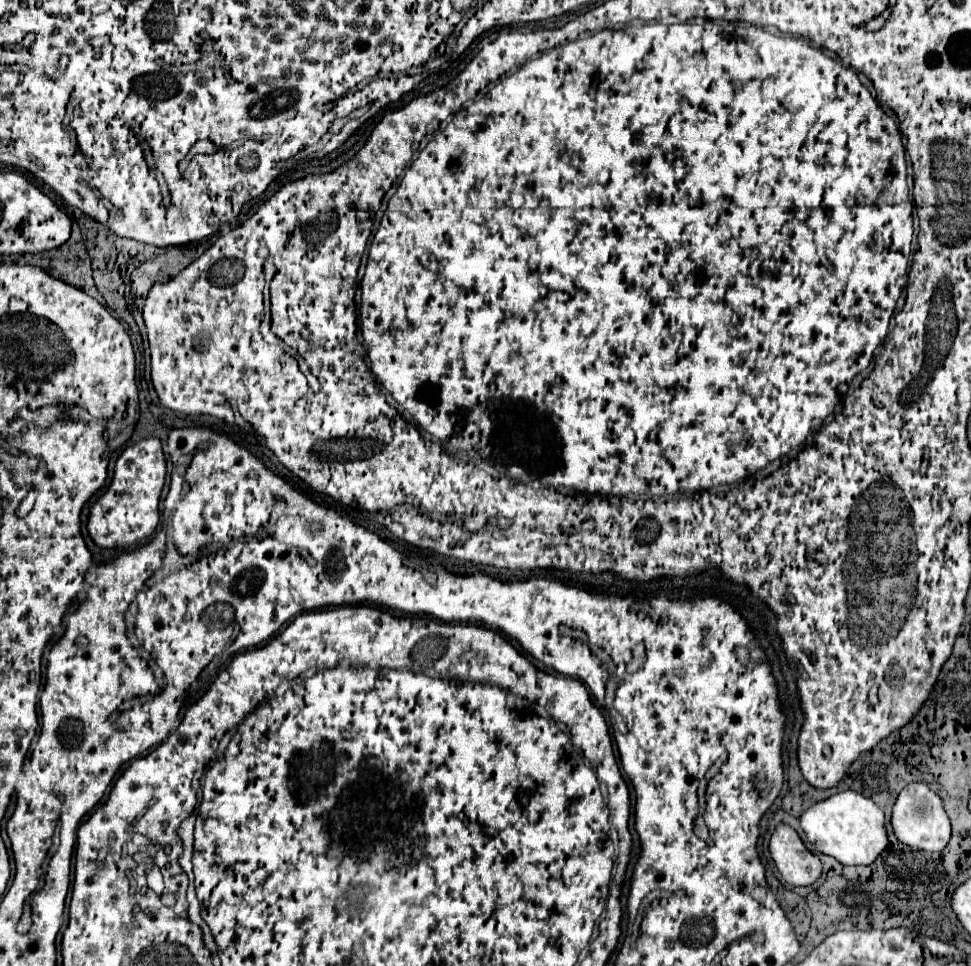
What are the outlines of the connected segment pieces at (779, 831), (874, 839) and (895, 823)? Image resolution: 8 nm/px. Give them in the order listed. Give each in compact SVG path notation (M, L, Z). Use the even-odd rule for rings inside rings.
M787 824L775 826L769 852L783 880L793 886L813 884L821 874L821 860L805 848L799 834Z
M845 790L829 796L827 800L815 802L799 816L799 822L809 844L817 852L829 854L841 864L871 864L887 846L883 812L869 798L853 790Z
M923 782L907 784L899 792L897 802L893 806L893 814L891 814L891 826L893 826L893 832L899 842L903 842L911 848L917 848L917 850L927 850L927 852L943 850L951 836L951 824L943 810L941 798Z

